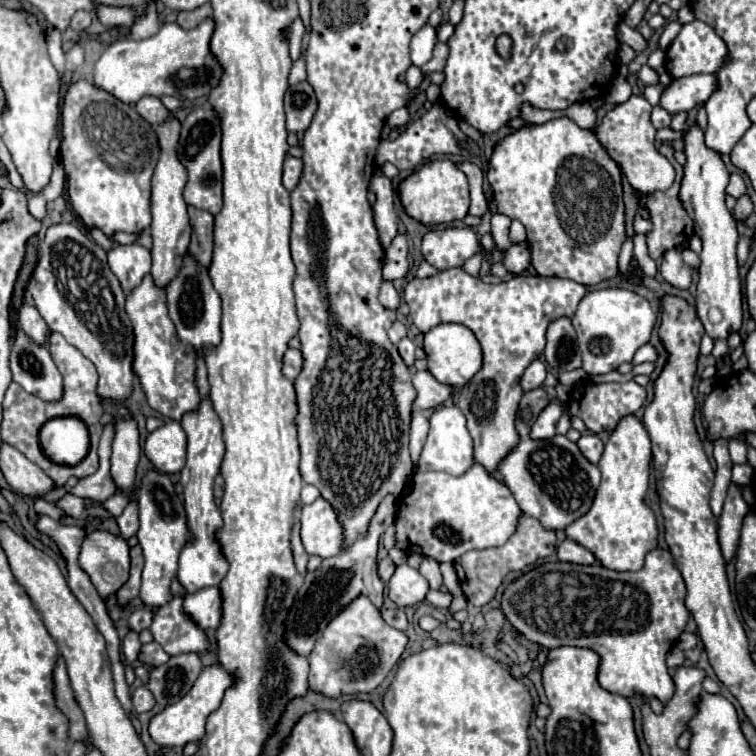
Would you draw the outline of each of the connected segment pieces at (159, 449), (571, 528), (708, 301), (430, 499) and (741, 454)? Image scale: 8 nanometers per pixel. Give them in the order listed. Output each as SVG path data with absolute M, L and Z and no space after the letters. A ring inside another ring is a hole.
M167 420L145 440L145 454L149 462L163 474L181 472L185 466L185 450L187 436L181 424L175 420Z
M635 416L621 418L621 422L613 430L613 434L609 436L609 440L605 444L605 452L603 452L597 466L601 470L603 480L601 480L601 486L595 494L593 506L585 516L581 516L573 524L569 524L565 528L565 534L567 534L567 538L579 542L585 548L589 548L605 568L617 570L617 572L627 572L627 570L637 572L637 570L643 568L645 556L653 548L657 548L659 528L657 528L655 512L645 504L645 494L647 494L647 488L649 488L649 470L651 470L651 440L649 440L647 430L643 428L643 424Z
M693 124L685 136L685 156L687 162L683 166L683 180L679 188L681 204L685 212L689 212L689 218L695 222L695 234L703 242L701 250L701 266L699 266L699 284L697 284L697 314L699 320L703 322L705 332L715 340L715 338L727 338L731 332L741 328L741 278L737 270L737 222L731 216L731 212L725 206L725 188L729 184L729 172L721 160L719 152L713 152L711 148L705 146L703 142L703 130L699 124ZM709 308L719 308L723 318L719 324L709 322L707 312Z
M473 464L461 476L449 476L447 472L421 472L415 470L407 488L399 496L399 514L395 520L395 548L405 554L421 554L437 562L453 562L467 550L481 550L491 546L503 546L515 532L521 508L517 506L509 488L497 482L481 464Z
M729 440L729 452L735 464L747 464L747 444L743 440Z

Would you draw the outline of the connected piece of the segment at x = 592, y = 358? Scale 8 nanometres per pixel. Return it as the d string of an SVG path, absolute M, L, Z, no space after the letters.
M605 288L587 292L573 316L573 326L579 334L579 348L583 354L583 370L589 376L617 370L619 364L631 362L637 348L649 342L657 314L647 298L621 288Z

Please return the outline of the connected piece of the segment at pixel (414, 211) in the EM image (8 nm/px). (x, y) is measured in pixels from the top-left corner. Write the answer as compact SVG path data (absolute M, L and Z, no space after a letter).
M427 162L417 172L413 172L399 186L401 202L405 212L423 224L449 224L453 220L463 220L469 210L469 184L467 176L453 162Z

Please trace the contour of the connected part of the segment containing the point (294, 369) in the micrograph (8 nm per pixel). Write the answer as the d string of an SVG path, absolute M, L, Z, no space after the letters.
M287 350L283 356L283 376L293 380L301 372L301 366L303 366L301 352L299 350Z

